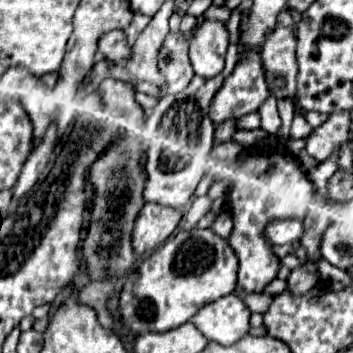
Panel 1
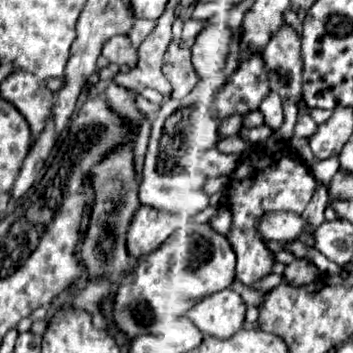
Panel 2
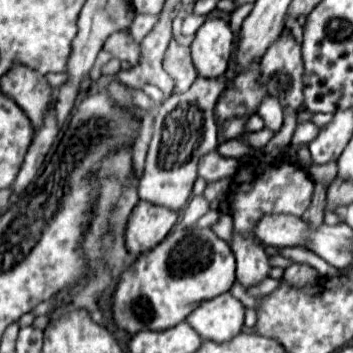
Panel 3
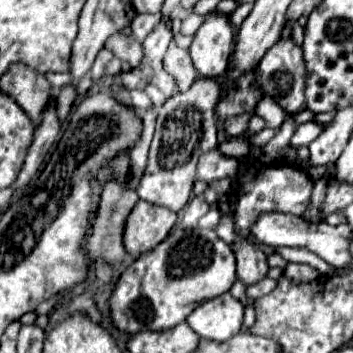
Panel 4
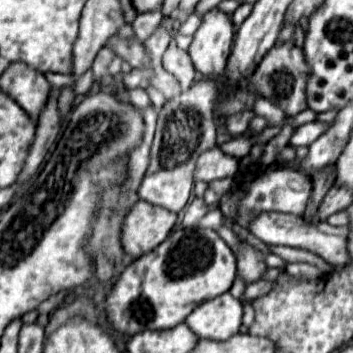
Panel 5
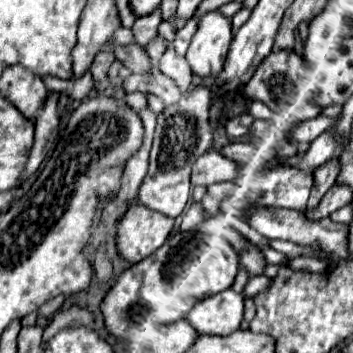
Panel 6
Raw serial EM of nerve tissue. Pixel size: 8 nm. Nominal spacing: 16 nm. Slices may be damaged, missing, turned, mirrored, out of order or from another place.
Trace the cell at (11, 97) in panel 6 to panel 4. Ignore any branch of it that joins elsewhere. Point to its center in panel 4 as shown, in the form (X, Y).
(29, 89)

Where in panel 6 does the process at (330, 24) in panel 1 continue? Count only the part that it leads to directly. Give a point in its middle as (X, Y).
(347, 34)

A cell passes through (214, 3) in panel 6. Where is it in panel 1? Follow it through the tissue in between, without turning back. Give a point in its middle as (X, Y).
(201, 5)

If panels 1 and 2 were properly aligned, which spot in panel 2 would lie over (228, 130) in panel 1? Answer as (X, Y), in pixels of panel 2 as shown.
(231, 127)

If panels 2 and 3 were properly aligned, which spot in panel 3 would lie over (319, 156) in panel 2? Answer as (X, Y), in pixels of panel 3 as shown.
(319, 160)

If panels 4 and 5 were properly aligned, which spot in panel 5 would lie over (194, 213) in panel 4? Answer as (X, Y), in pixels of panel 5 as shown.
(194, 213)

